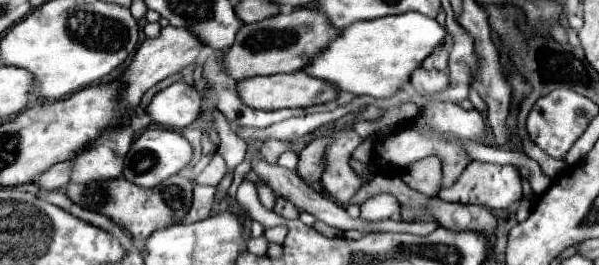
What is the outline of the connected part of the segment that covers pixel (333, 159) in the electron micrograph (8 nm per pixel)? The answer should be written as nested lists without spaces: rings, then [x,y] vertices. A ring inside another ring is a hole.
[[[349,129],[333,135],[327,147],[327,169],[321,183],[323,189],[337,199],[337,203],[349,203],[351,197],[365,185],[365,179],[359,177],[347,163],[357,145],[359,137],[353,129]]]

